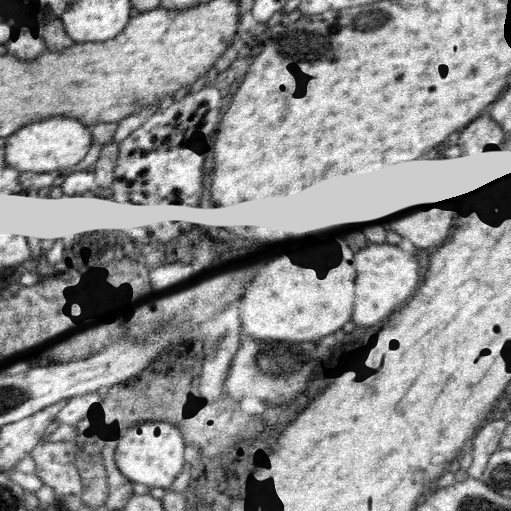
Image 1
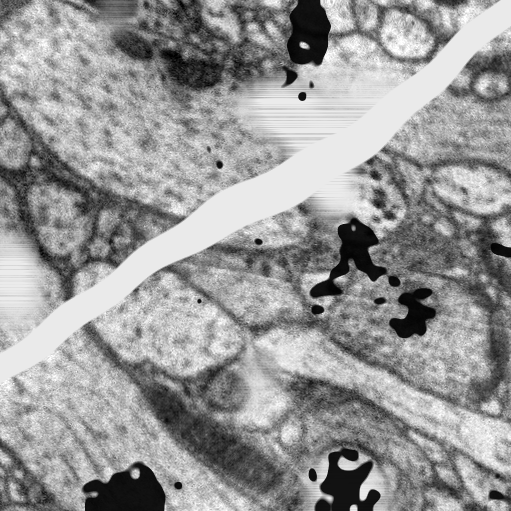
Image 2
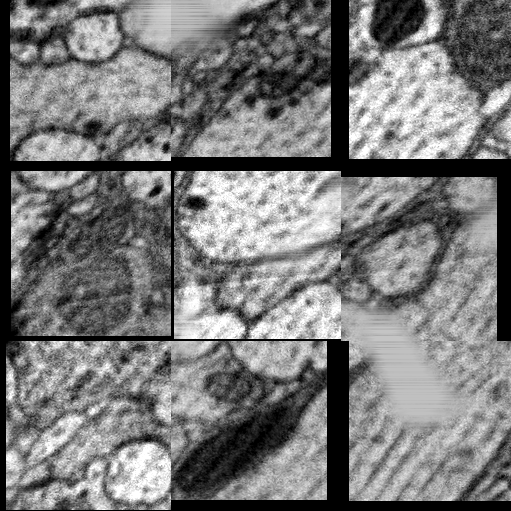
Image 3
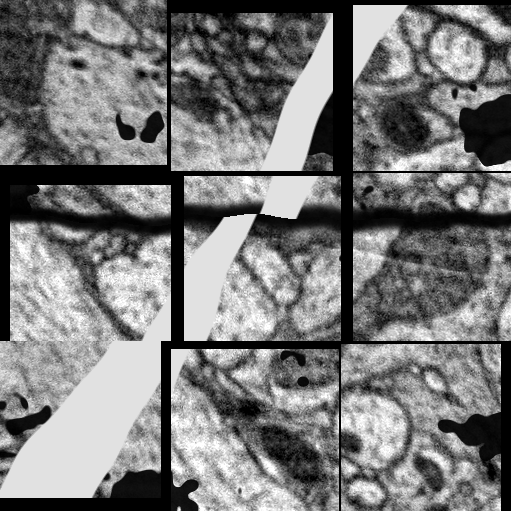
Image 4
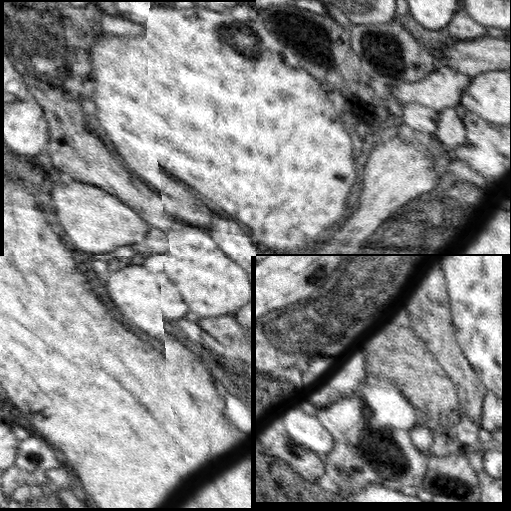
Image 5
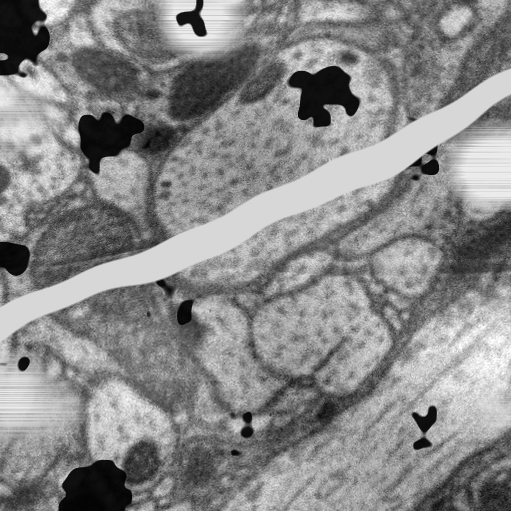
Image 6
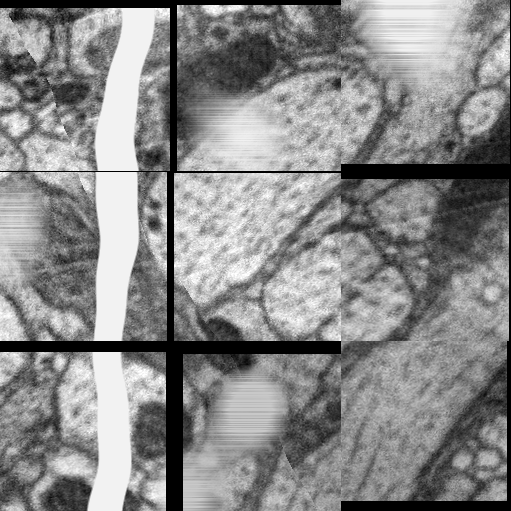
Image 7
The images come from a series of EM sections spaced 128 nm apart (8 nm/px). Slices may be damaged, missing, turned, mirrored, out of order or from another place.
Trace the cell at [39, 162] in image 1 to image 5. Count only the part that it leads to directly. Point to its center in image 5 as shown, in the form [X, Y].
[505, 97]

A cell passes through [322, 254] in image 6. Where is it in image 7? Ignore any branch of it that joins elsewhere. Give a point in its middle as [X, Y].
[337, 210]

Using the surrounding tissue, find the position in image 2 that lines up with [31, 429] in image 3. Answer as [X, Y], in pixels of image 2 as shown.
[464, 439]

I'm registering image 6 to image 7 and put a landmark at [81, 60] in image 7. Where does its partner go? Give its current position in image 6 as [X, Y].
[100, 30]

